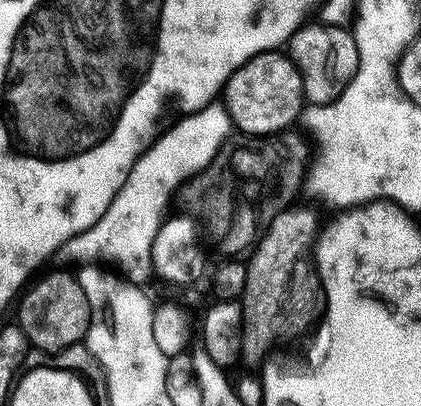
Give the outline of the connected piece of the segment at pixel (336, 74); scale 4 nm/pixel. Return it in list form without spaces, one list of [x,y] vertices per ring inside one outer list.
[[[324,22],[306,23],[287,41],[287,55],[299,70],[305,100],[310,105],[331,104],[353,80],[359,66],[359,50],[348,27]]]

